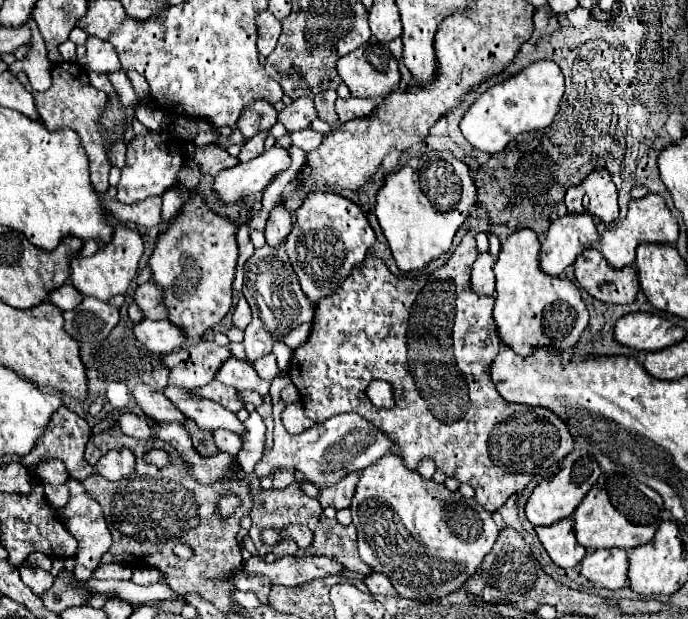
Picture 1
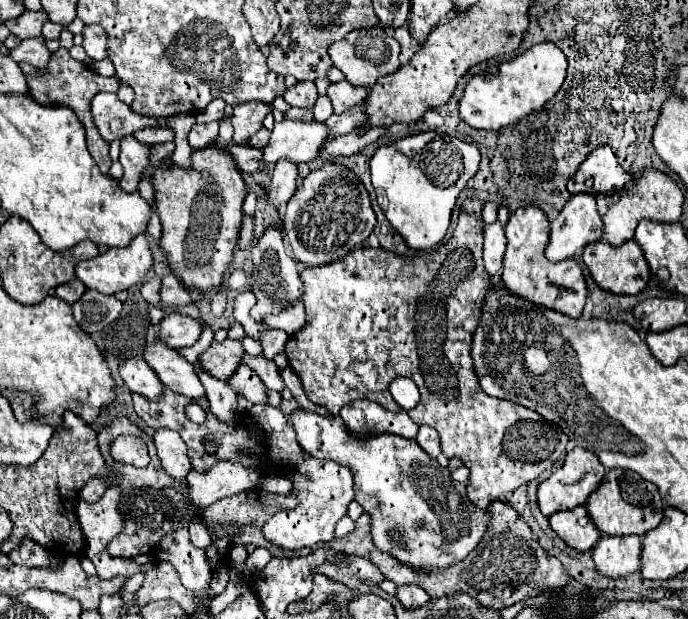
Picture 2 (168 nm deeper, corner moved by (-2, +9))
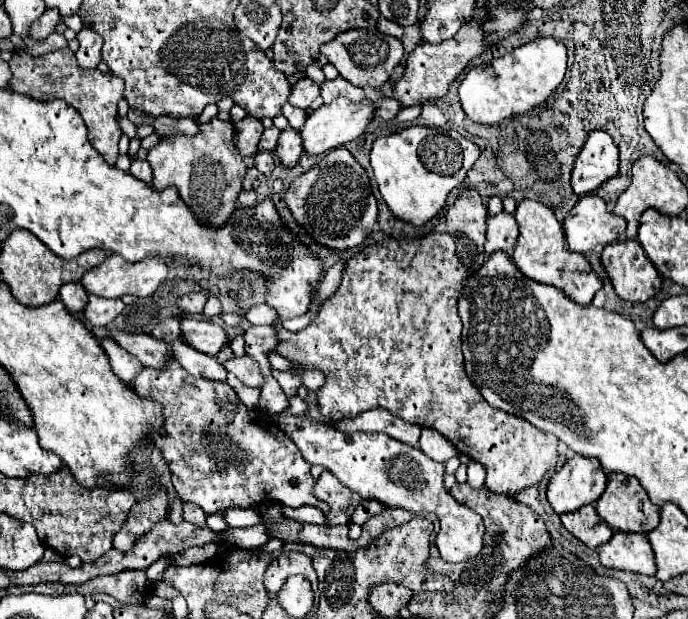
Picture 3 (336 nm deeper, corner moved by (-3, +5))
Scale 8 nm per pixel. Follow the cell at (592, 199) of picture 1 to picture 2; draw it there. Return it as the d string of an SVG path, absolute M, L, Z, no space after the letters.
M609 145L597 147L587 155L587 159L579 165L575 175L569 179L567 189L575 193L615 193L619 191L631 175L623 171L623 167L617 163L615 153Z

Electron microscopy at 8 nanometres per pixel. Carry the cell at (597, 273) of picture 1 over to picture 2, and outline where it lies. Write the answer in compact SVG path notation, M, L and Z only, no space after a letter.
M595 241L591 245L585 247L583 251L583 261L589 267L593 279L597 281L597 285L605 291L617 293L617 295L637 295L647 287L647 281L651 277L651 269L643 257L641 247L637 245L637 241L625 241L623 245L611 247L609 243L603 241Z

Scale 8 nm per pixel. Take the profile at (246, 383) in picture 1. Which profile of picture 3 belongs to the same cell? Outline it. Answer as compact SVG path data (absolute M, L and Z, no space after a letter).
M272 371L272 377L280 383L282 391L284 391L288 397L296 395L296 389L302 385L302 383L300 383L300 379L298 379L296 375L288 373L288 371Z

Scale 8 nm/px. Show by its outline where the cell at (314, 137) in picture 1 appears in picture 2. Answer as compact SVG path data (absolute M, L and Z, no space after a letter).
M365 103L355 105L351 111L345 111L341 115L331 115L325 125L329 127L329 135L339 137L343 133L349 133L353 127L359 127L365 123Z

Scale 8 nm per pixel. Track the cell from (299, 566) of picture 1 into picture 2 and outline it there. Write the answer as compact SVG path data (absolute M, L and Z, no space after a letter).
M345 555L341 559L341 565L321 565L317 567L319 573L327 575L329 579L343 581L347 587L359 587L359 585L381 585L385 577L381 577L381 571L377 565L373 565L369 559L357 557L357 555Z

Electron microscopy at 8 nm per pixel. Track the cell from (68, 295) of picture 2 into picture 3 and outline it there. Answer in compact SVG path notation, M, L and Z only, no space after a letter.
M66 283L66 285L62 285L58 299L64 303L64 307L70 313L80 313L82 307L86 307L88 293L82 287L82 283Z

